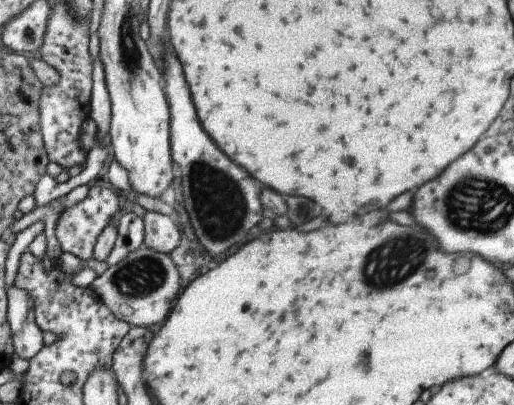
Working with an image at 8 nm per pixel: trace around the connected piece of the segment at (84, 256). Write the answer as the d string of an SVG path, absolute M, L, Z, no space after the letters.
M91 186L88 187L87 195L83 201L71 205L63 211L63 215L59 217L56 228L52 236L49 246L52 247L52 252L65 252L77 257L80 261L87 261L92 258L93 246L99 233L107 223L112 223L113 220L122 212L119 210L119 201L117 196L119 193L111 190L111 187Z

